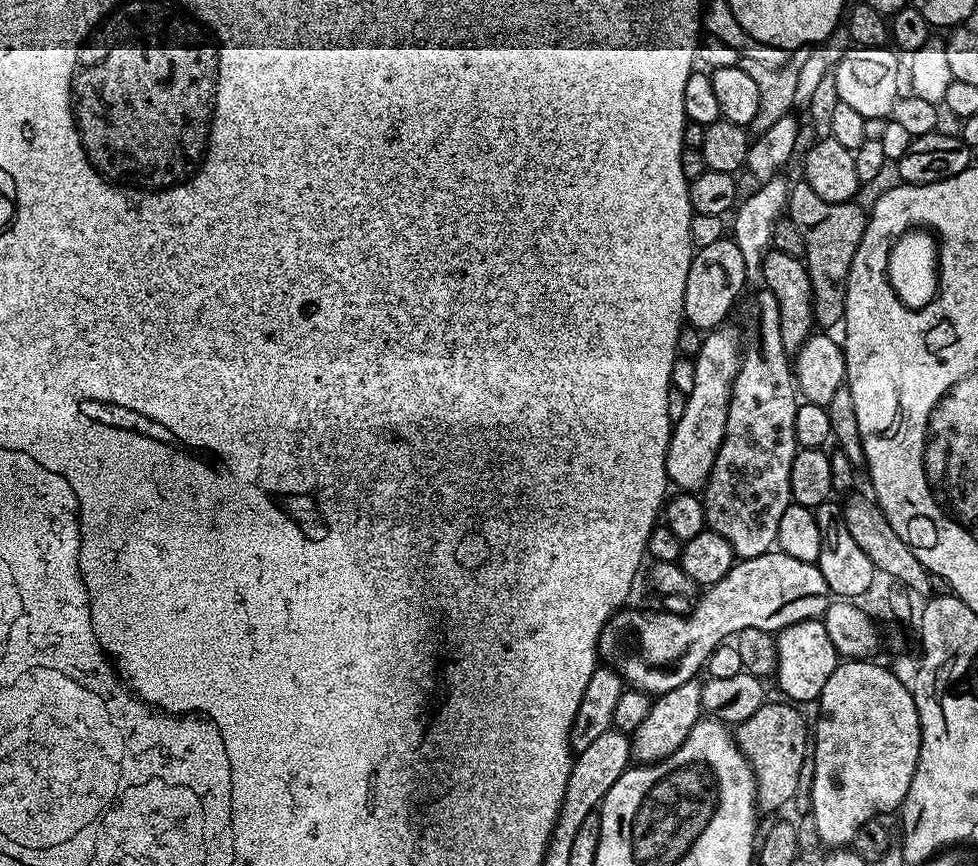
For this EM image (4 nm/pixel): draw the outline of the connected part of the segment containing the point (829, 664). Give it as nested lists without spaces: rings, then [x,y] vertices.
[[[823,619],[798,622],[780,629],[776,639],[777,664],[774,680],[780,683],[787,699],[799,702],[808,699],[819,700],[826,680],[833,674],[838,655]]]

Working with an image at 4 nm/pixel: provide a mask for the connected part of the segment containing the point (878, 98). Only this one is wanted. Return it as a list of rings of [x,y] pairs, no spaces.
[[[851,47],[850,51],[844,52],[839,57],[834,68],[839,101],[853,107],[864,119],[891,118],[906,130],[910,138],[931,134],[939,127],[937,126],[939,107],[915,96],[907,98],[899,96],[897,81],[899,66],[899,55],[893,49]]]

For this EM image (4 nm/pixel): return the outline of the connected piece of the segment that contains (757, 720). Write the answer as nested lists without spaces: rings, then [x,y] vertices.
[[[791,703],[765,704],[735,729],[736,745],[747,758],[756,776],[756,803],[761,809],[772,812],[789,803],[798,786],[798,774],[806,749],[810,728],[796,706]]]

